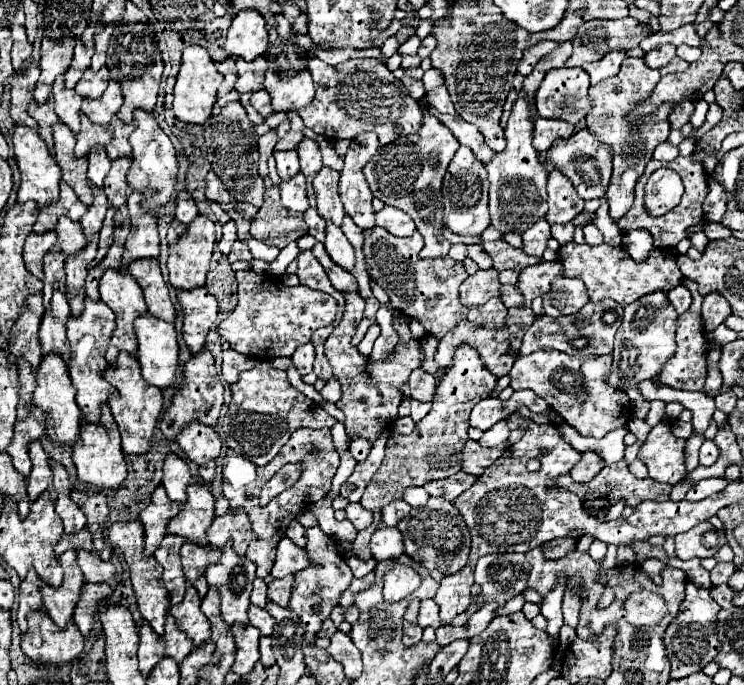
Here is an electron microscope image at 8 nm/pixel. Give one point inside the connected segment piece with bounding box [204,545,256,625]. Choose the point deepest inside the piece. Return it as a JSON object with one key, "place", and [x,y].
{"place":[233,575]}

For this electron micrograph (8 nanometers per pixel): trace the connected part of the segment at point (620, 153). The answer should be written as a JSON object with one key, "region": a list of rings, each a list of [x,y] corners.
{"region":[[[626,57],[618,75],[590,87],[590,99],[592,99],[594,107],[592,107],[590,115],[586,117],[586,129],[600,143],[606,143],[612,149],[614,169],[612,169],[610,185],[606,189],[606,199],[610,205],[610,217],[614,221],[618,221],[630,209],[630,205],[634,201],[634,185],[640,177],[640,171],[644,171],[646,163],[652,159],[654,147],[658,143],[666,141],[668,133],[670,133],[668,115],[672,113],[672,109],[676,105],[660,105],[658,109],[654,109],[654,113],[650,113],[650,117],[646,117],[646,121],[638,121],[638,125],[630,125],[630,121],[626,121],[626,113],[630,113],[630,109],[634,109],[634,105],[638,105],[650,97],[656,83],[660,81],[660,77],[662,77],[662,73],[658,69],[650,69],[648,65],[644,65],[644,59]]]}

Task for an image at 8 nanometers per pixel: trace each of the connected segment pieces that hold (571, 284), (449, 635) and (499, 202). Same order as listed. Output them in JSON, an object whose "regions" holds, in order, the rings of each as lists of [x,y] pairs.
{"regions":[[[[560,277],[552,283],[552,289],[544,293],[544,313],[550,317],[574,315],[588,303],[586,285],[580,279]]],[[[492,553],[492,555],[482,557],[474,569],[474,579],[482,587],[482,595],[478,597],[480,609],[468,619],[468,623],[464,626],[441,625],[438,627],[436,629],[436,643],[446,647],[446,645],[450,645],[450,641],[456,641],[462,637],[472,639],[474,635],[480,635],[488,627],[488,623],[494,619],[496,609],[526,589],[528,575],[530,575],[530,563],[526,561],[526,557],[522,553],[496,553],[496,555]]],[[[520,91],[516,99],[508,125],[504,129],[506,149],[492,157],[486,163],[488,179],[490,179],[490,215],[492,227],[500,229],[502,233],[524,233],[530,225],[534,225],[540,217],[546,215],[546,169],[538,159],[538,151],[532,147],[532,129],[534,119],[530,117],[530,105],[526,105],[526,97]]]]}

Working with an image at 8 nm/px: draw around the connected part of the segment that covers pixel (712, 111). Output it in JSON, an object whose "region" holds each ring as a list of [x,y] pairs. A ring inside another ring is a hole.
{"region":[[[716,103],[709,104],[704,124],[700,127],[700,129],[698,129],[698,131],[696,131],[696,133],[694,133],[695,140],[700,139],[702,135],[706,134],[712,129],[712,127],[715,127],[718,124],[720,117],[722,117],[722,113],[720,113],[720,111],[722,111],[722,109],[720,109]]]}

